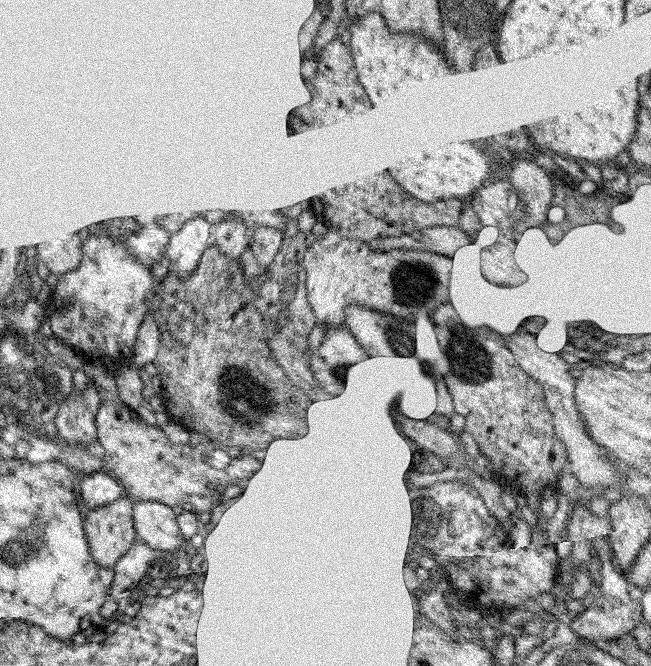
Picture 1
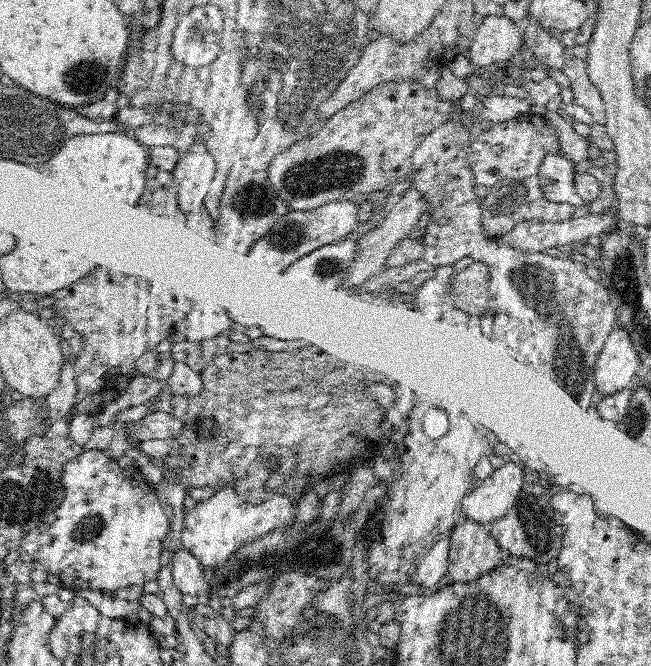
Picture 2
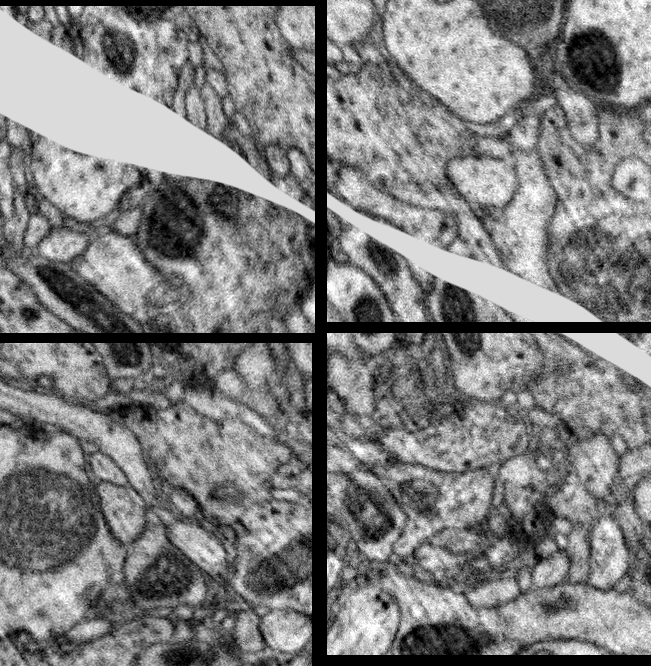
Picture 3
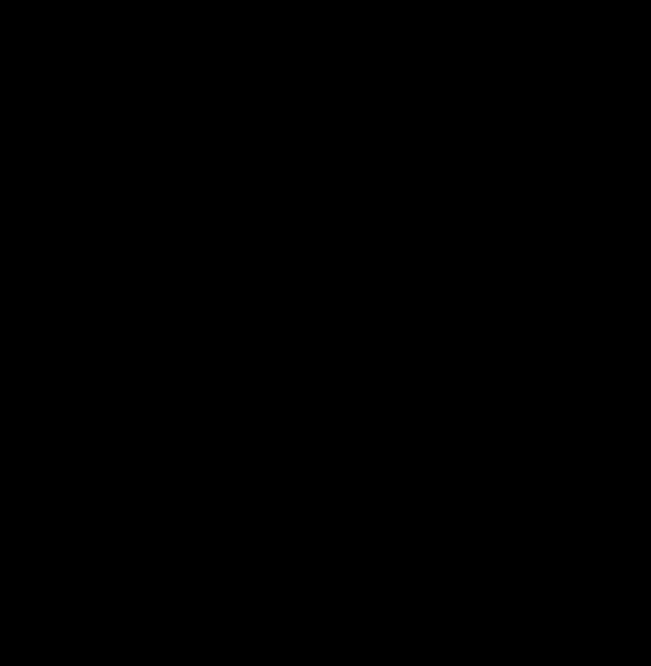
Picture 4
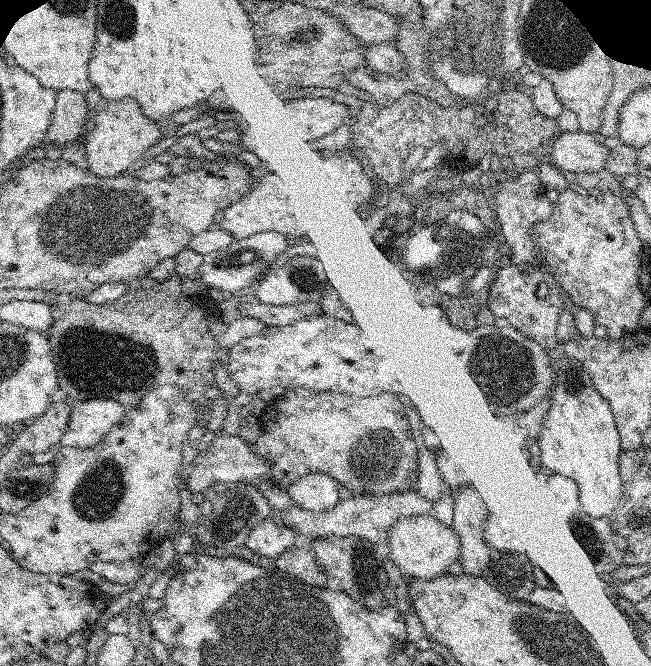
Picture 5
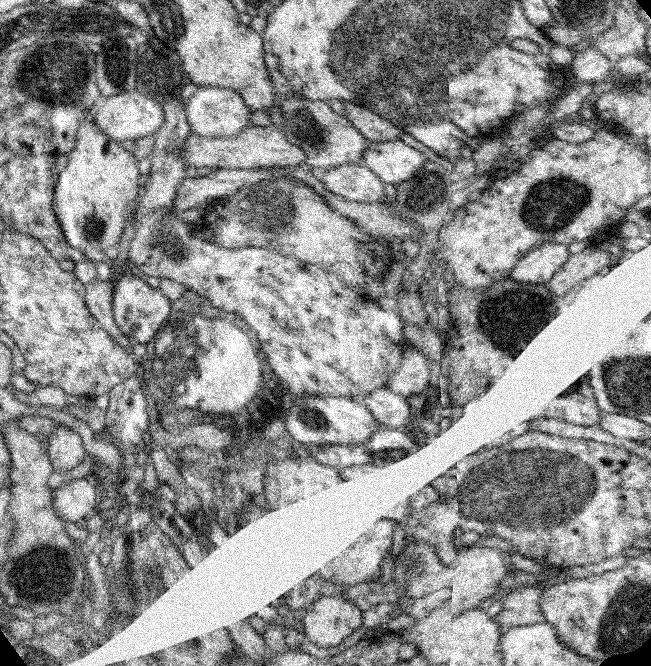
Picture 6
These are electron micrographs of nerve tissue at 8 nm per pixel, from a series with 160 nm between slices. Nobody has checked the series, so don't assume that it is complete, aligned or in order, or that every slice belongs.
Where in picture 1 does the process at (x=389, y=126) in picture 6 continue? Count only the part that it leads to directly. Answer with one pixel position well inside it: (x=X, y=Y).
(x=110, y=531)

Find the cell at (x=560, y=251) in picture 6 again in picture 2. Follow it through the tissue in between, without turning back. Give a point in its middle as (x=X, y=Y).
(x=209, y=533)

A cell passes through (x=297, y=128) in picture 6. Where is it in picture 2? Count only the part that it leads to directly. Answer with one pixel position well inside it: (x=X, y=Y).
(x=530, y=527)

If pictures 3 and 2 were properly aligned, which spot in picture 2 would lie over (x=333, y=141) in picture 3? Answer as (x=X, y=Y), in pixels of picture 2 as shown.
(x=155, y=327)

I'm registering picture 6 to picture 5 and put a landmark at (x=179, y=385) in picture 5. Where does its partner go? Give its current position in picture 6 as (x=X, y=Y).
(x=458, y=274)

